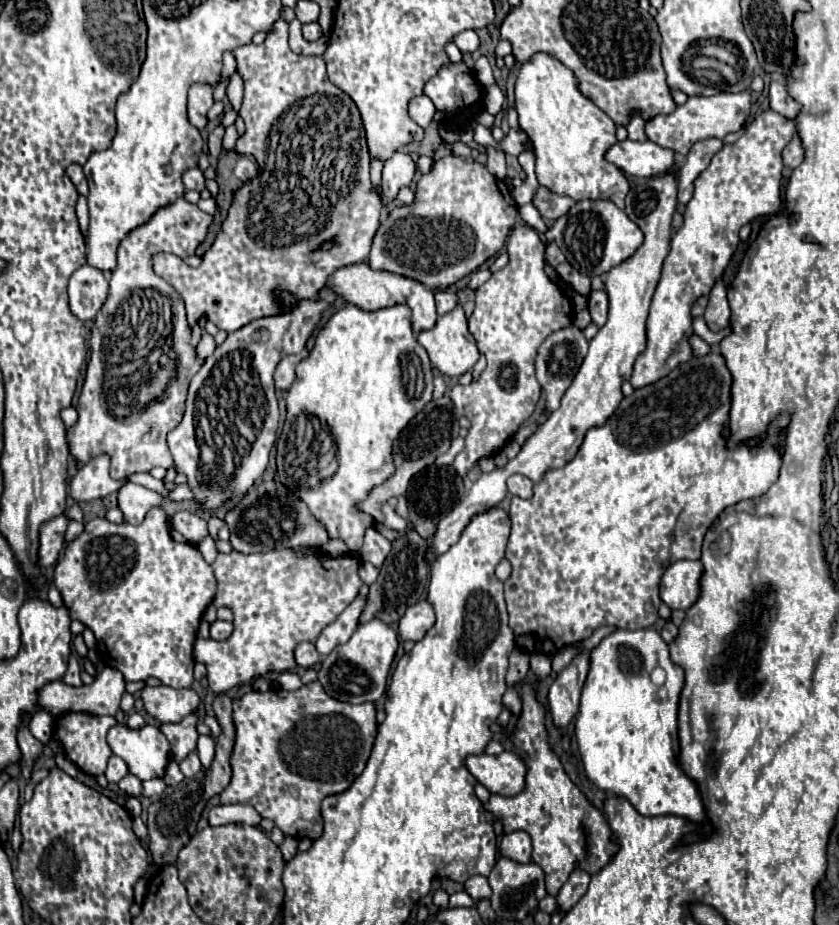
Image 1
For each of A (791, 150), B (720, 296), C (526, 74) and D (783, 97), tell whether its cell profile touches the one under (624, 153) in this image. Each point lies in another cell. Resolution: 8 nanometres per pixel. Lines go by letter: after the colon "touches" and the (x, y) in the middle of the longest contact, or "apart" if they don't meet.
A: apart
B: apart
C: touches (614, 163)
D: apart

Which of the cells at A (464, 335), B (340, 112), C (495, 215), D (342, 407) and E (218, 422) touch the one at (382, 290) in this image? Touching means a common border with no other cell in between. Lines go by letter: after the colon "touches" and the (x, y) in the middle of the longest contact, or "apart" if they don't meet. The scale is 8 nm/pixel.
A: touches (430, 328)
B: touches (343, 267)
C: touches (400, 275)
D: touches (388, 307)
E: touches (333, 289)

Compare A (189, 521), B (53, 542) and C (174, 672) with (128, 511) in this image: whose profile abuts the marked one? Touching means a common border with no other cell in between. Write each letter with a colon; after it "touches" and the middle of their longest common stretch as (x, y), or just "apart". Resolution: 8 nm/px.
A: apart
B: apart
C: touches (144, 516)

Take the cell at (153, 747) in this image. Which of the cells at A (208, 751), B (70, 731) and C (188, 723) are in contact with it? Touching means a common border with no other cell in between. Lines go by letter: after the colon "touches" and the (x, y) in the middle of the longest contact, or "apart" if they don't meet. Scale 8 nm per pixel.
A: apart
B: touches (106, 738)
C: touches (168, 740)

